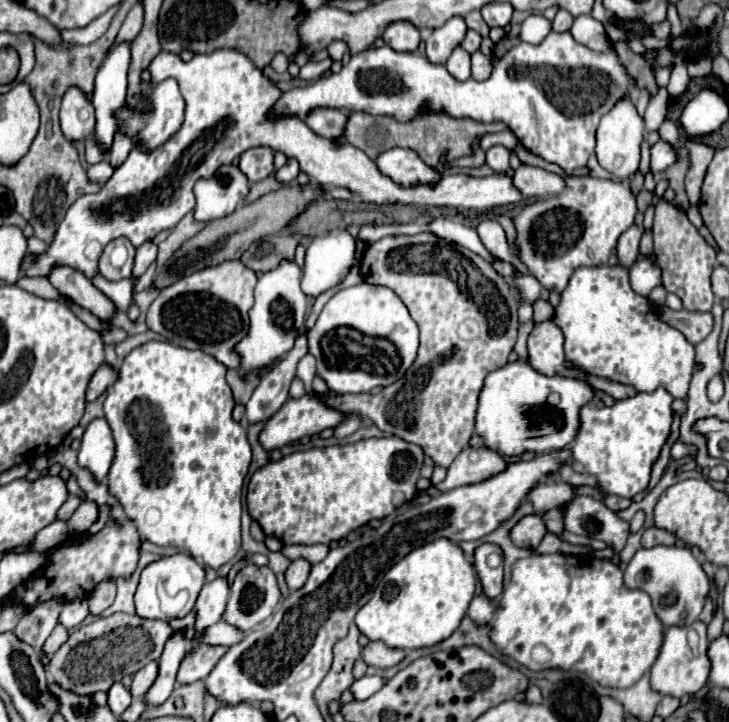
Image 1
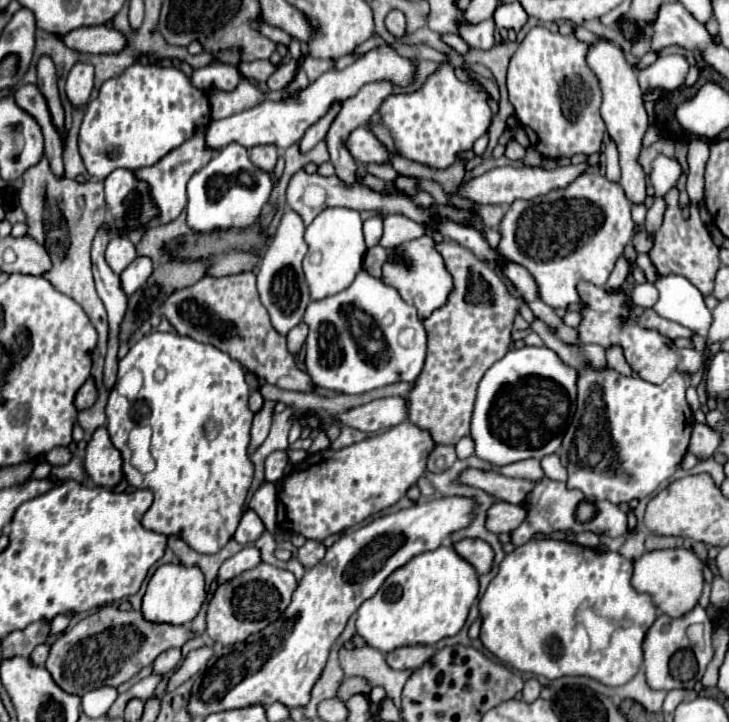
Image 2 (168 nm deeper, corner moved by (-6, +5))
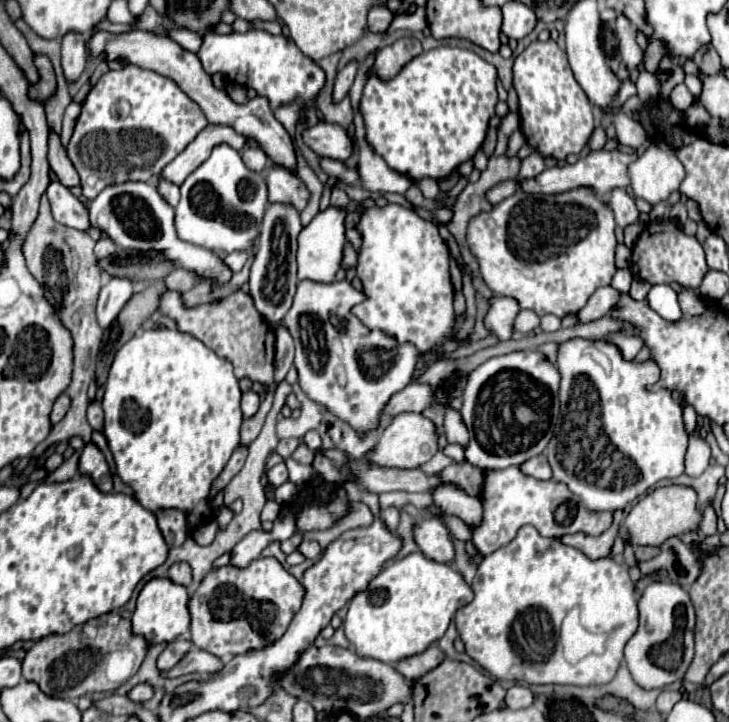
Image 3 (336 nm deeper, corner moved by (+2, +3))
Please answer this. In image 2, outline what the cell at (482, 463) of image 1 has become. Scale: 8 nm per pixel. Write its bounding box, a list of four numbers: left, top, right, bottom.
[498,458,544,480]

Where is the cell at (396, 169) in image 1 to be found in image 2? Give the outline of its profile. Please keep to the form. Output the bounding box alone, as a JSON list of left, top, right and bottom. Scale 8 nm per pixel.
[346,126,390,164]

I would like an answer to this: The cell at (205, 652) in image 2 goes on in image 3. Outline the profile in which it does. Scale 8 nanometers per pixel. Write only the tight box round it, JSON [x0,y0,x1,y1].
[128,684,152,702]

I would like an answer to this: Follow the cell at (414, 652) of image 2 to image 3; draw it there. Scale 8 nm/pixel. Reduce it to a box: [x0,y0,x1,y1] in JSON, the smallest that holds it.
[398,644,446,680]

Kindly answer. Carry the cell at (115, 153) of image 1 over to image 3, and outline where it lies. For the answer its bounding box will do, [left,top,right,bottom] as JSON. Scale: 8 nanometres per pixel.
[90,182,232,286]

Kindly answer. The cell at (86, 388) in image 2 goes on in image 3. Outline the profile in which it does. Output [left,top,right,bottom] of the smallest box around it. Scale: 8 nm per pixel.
[50,394,70,424]

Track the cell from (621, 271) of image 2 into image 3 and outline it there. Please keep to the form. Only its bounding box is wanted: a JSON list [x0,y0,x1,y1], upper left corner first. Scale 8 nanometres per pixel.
[576,286,620,324]

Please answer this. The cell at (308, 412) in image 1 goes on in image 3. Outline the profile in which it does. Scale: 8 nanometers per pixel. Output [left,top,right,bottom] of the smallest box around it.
[386,382,434,416]

